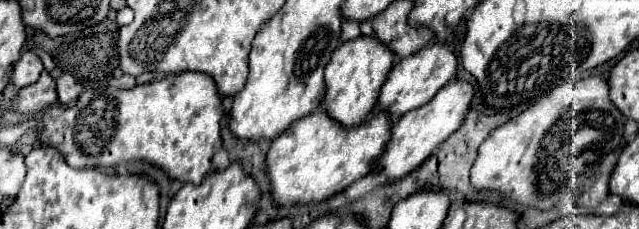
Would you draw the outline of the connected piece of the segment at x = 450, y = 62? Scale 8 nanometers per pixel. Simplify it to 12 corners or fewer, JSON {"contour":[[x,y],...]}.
{"contour":[[447,44],[399,60],[377,96],[391,120],[427,104],[457,70]]}

